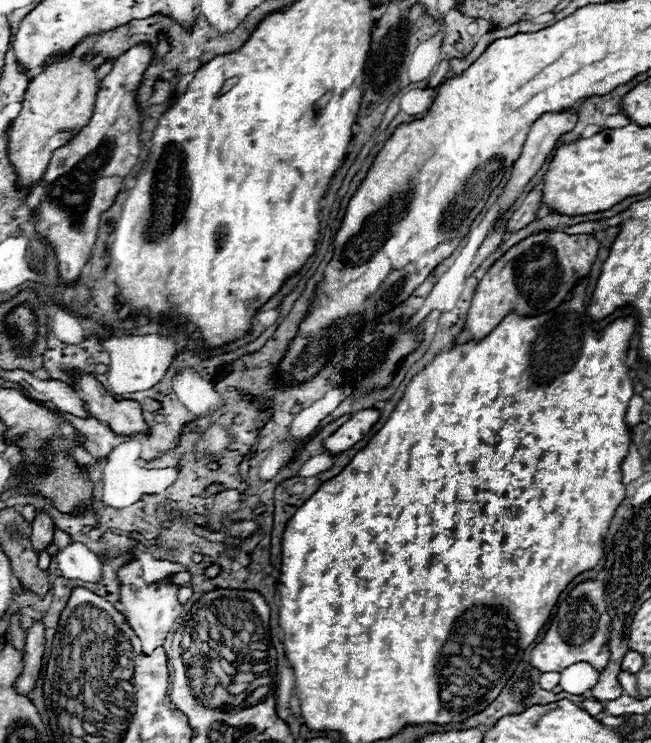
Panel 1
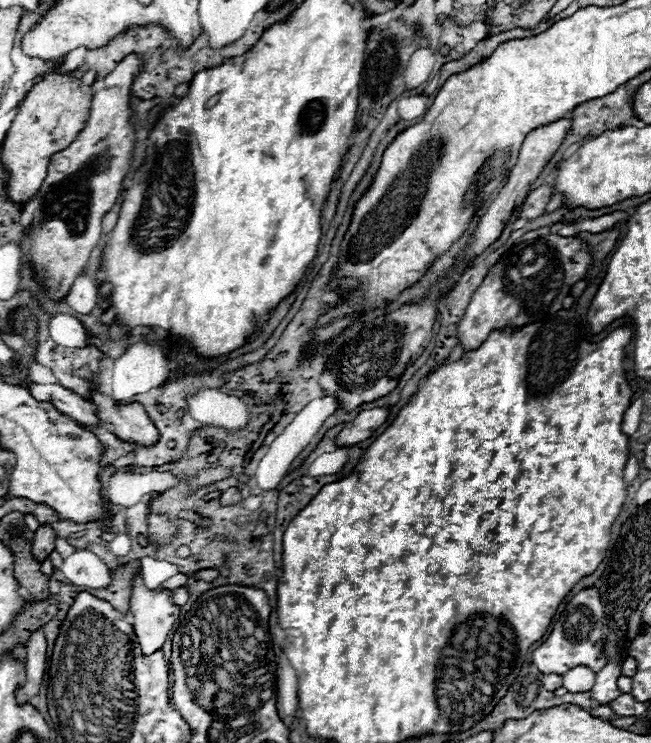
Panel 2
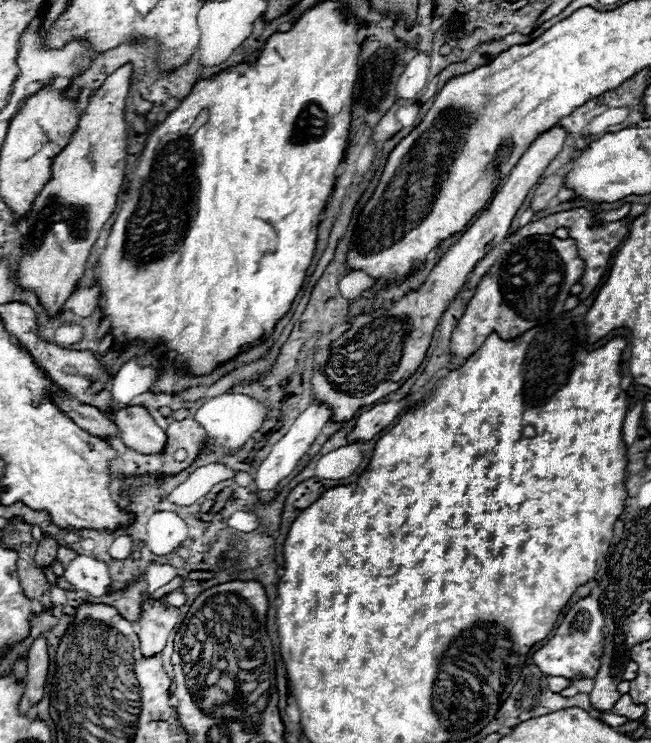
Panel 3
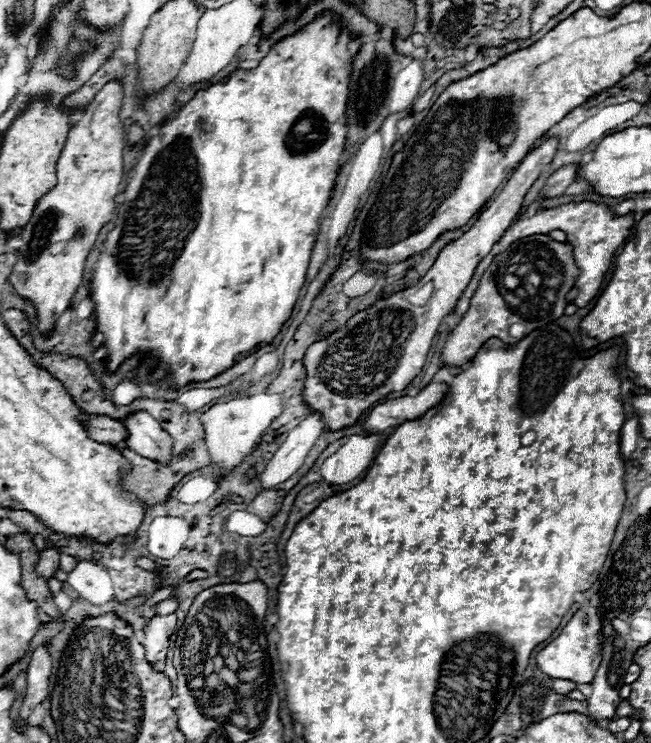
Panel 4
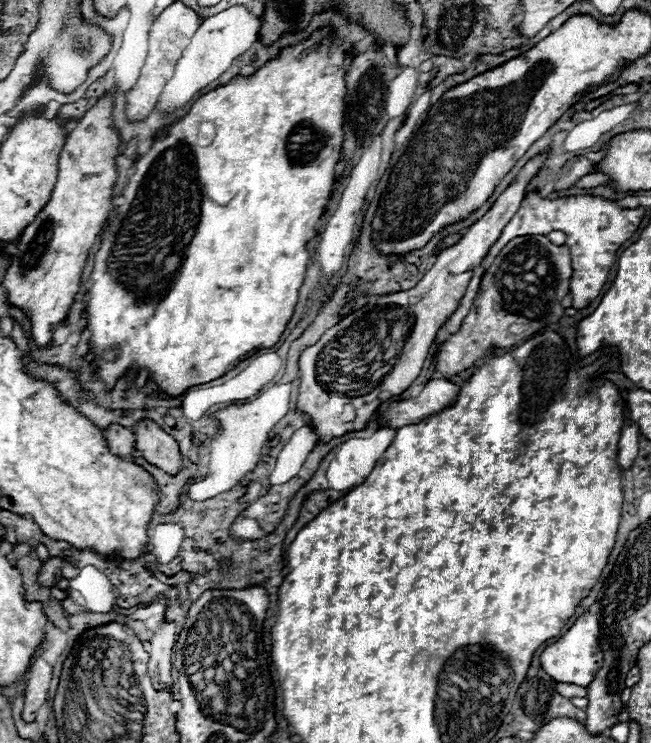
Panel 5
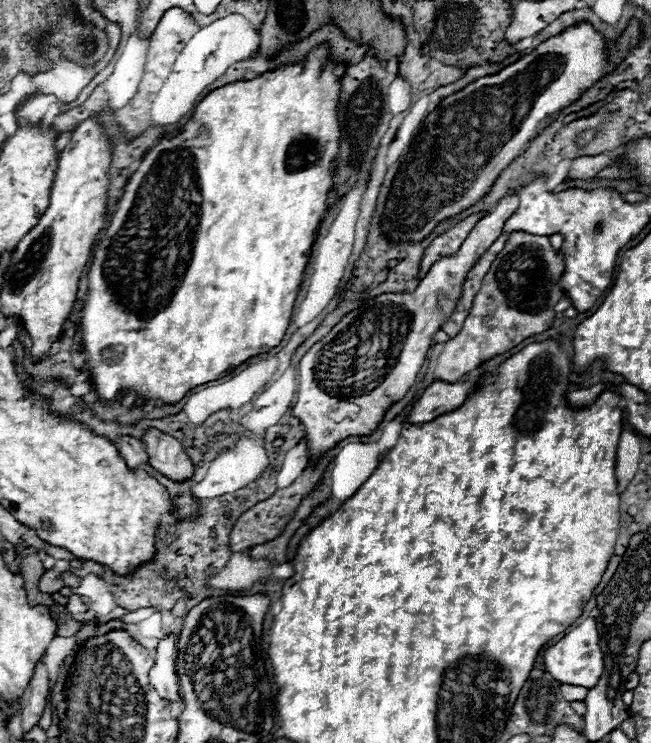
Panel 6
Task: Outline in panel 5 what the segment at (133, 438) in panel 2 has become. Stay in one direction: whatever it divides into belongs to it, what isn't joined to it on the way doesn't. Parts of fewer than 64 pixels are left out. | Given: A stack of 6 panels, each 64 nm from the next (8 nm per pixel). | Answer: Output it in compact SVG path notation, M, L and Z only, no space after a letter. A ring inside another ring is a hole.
M148 418L140 420L134 428L134 436L136 436L134 448L138 448L150 464L156 464L168 474L176 474L180 470L182 460L180 460L178 444L156 422Z

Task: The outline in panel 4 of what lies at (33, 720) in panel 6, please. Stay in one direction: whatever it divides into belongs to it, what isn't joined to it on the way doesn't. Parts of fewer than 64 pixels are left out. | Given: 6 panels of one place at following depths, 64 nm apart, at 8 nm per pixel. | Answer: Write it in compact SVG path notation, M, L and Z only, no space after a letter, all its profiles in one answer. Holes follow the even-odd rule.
M38 646L32 656L30 656L30 664L28 664L28 688L26 688L26 696L24 696L24 704L20 708L20 714L30 714L30 710L34 706L38 706L46 696L48 696L48 678L50 678L50 670L52 670L52 662L50 662L50 654L46 646Z

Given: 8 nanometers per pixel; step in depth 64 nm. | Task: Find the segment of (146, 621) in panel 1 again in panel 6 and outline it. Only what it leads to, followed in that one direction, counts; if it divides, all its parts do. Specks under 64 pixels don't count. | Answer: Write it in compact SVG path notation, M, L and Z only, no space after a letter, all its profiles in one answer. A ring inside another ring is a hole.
M166 634L160 638L154 650L154 666L150 670L150 684L156 692L168 700L180 700L178 676L176 676L176 636Z

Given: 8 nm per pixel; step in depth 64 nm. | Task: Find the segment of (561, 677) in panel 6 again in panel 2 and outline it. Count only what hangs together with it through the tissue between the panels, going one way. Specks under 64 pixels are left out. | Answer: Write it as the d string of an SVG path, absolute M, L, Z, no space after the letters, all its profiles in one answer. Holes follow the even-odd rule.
M596 586L584 588L584 590L576 592L572 598L568 598L564 602L560 616L554 622L556 624L552 624L552 632L546 638L546 642L532 652L534 666L544 674L564 674L566 670L570 670L578 664L584 664L584 666L592 668L594 672L598 672L602 668L600 656L604 650L604 642L606 642L604 628L608 622L604 616L604 604L600 600L598 588Z

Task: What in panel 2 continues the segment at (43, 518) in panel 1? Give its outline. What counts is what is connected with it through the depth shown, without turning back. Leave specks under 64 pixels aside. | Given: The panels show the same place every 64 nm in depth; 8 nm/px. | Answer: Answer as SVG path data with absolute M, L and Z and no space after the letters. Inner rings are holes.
M40 524L32 540L32 554L36 556L38 562L44 560L54 550L54 540L56 540L56 532L48 524Z

